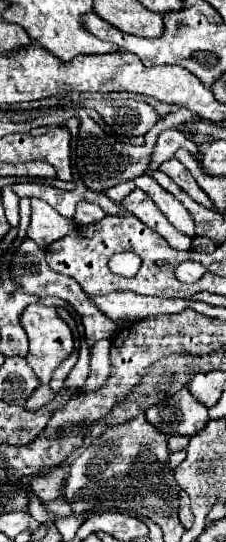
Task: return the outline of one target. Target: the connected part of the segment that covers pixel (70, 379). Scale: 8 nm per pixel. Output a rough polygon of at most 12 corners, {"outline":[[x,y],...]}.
{"outline":[[82,346],[64,388],[80,390],[88,378],[90,350]]}

